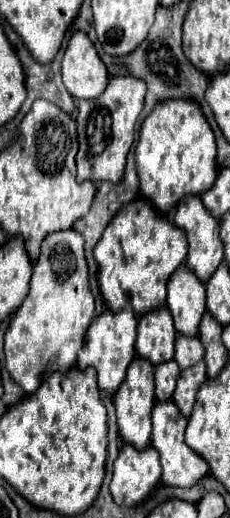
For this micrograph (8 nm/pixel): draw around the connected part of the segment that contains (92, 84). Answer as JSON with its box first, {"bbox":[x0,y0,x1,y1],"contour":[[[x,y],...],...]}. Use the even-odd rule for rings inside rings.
{"bbox":[62,31,108,99],"contour":[[[76,31],[62,59],[62,81],[74,99],[96,99],[108,85],[108,73],[86,33]]]}

